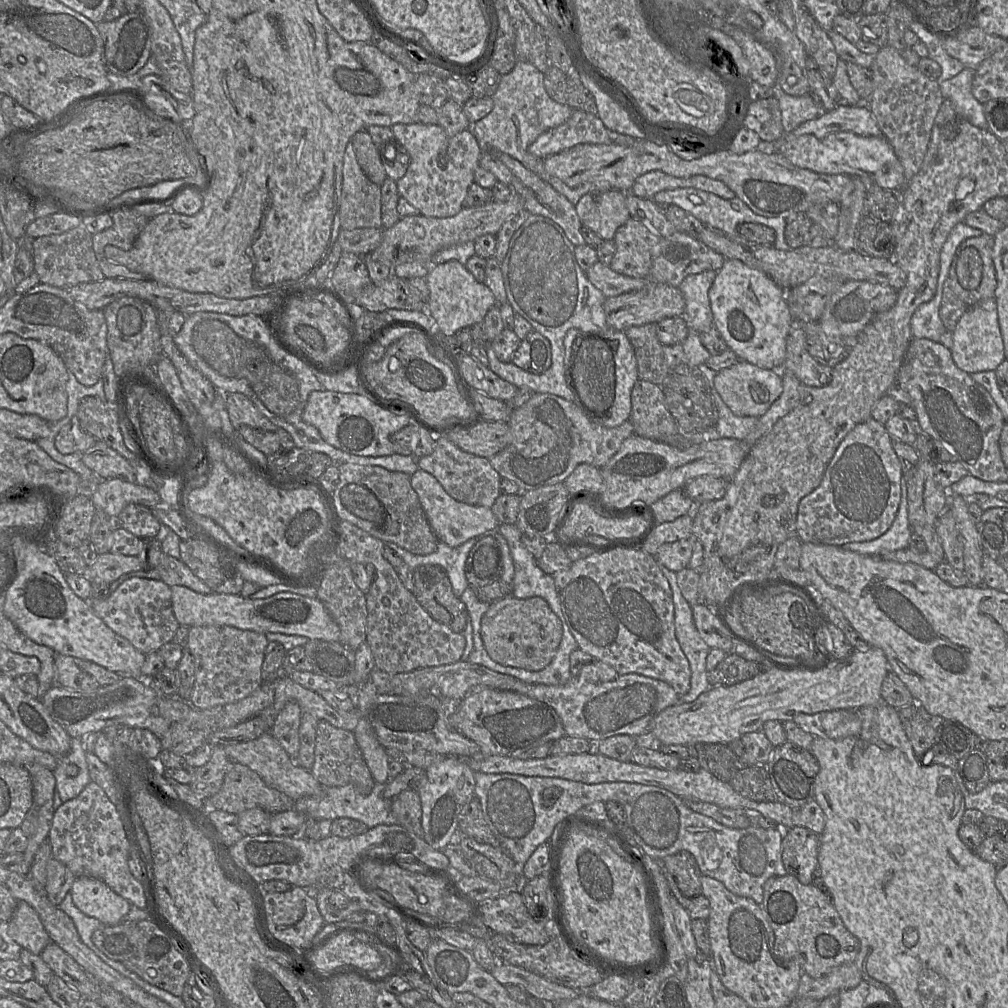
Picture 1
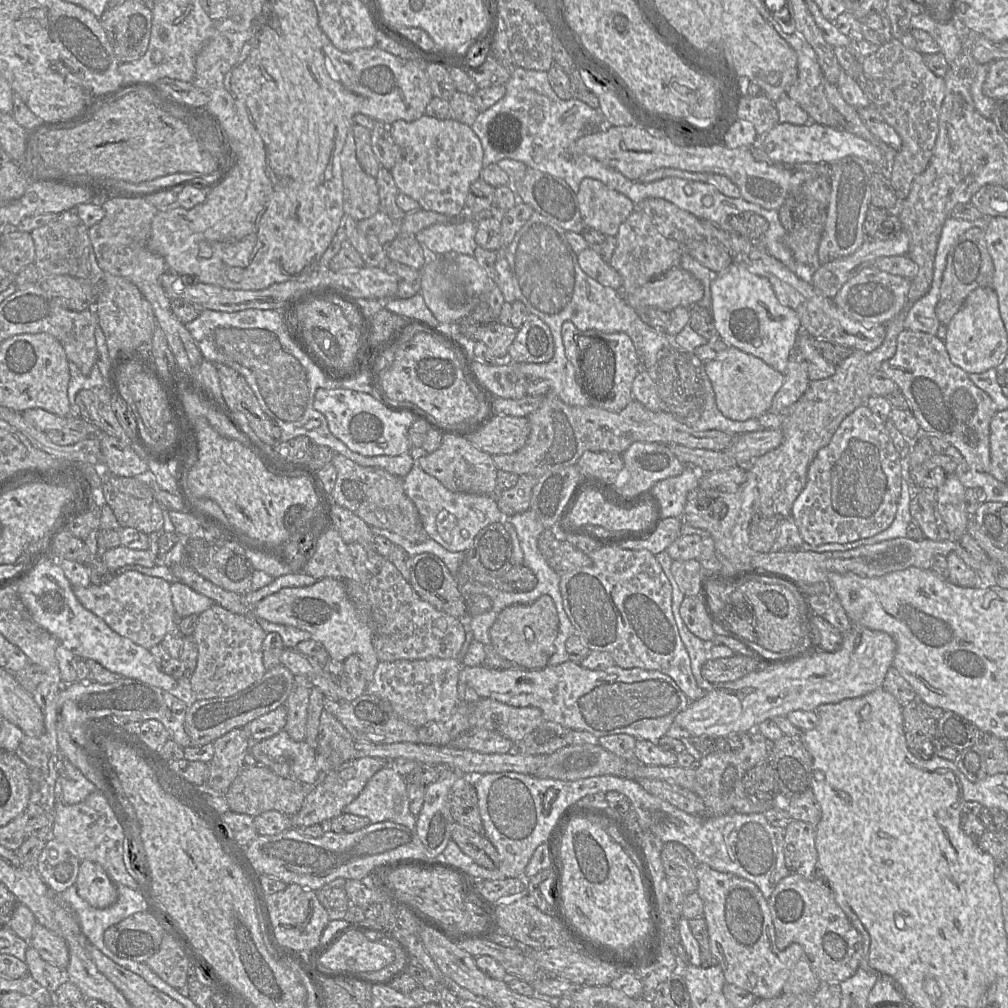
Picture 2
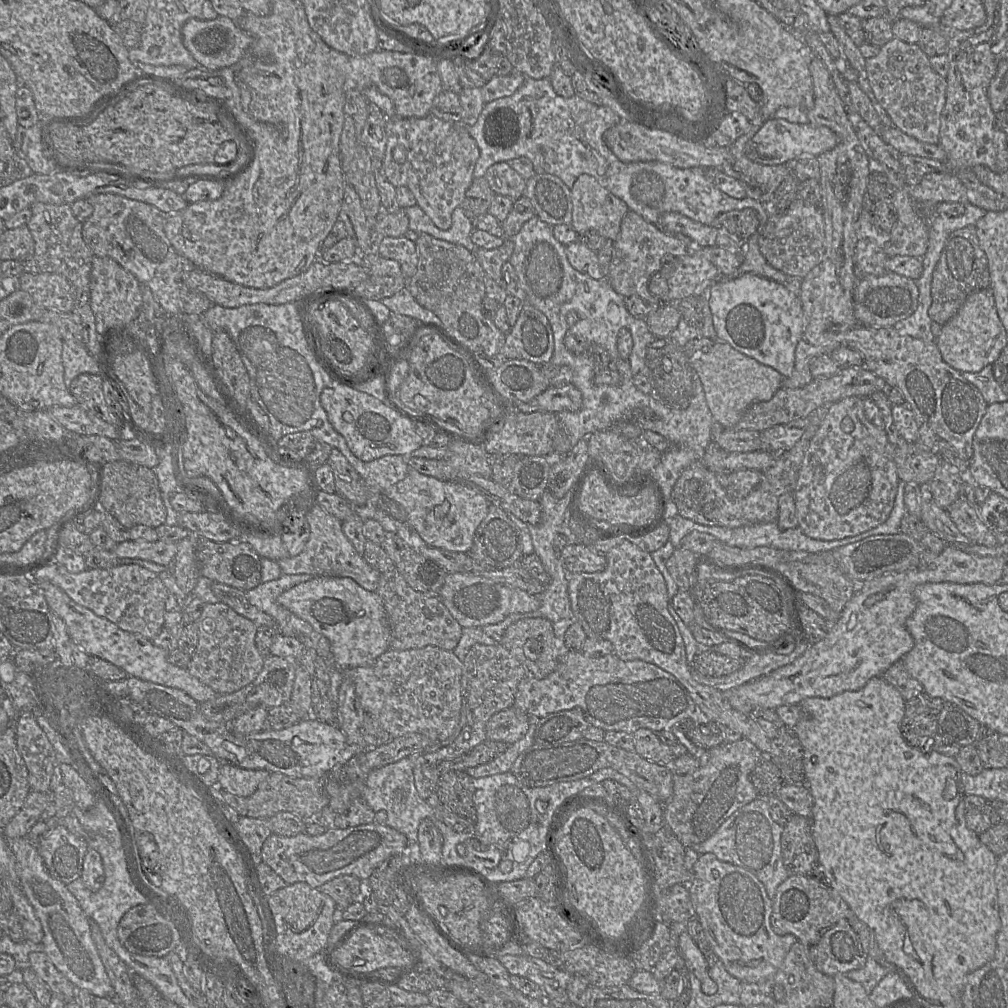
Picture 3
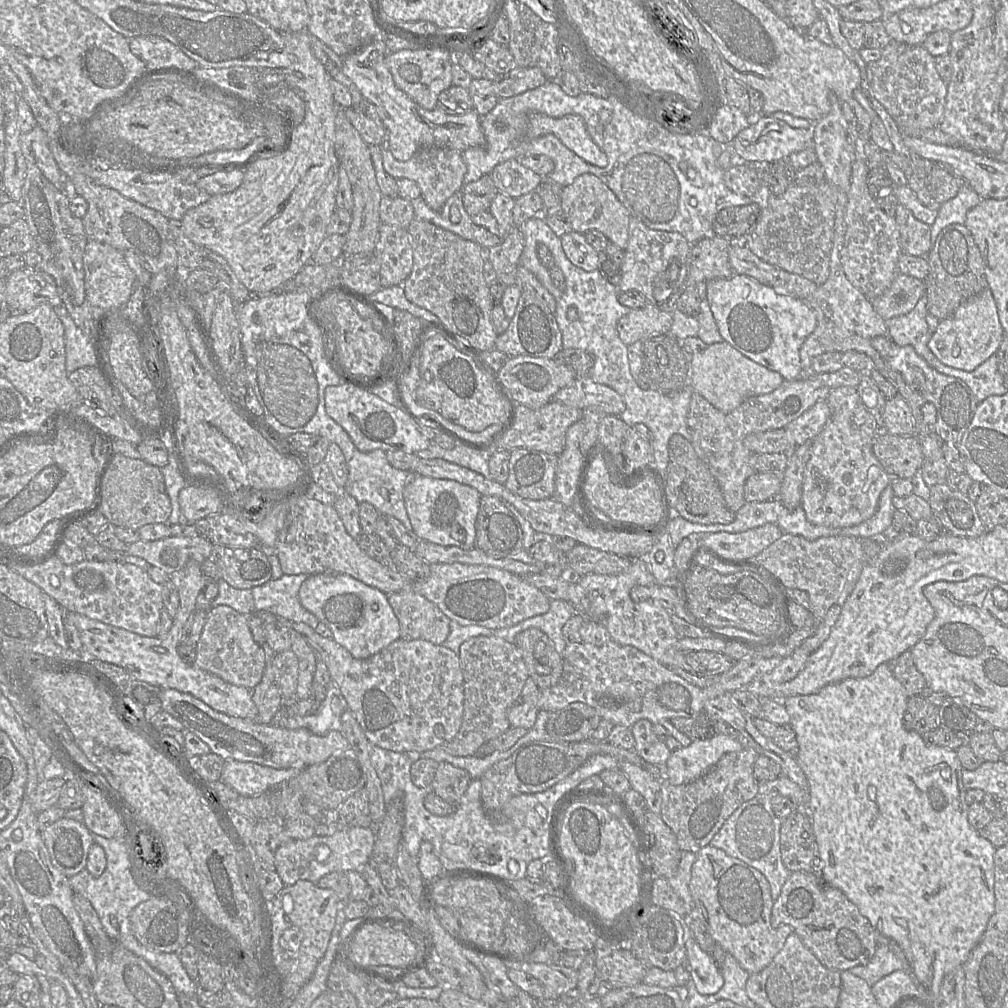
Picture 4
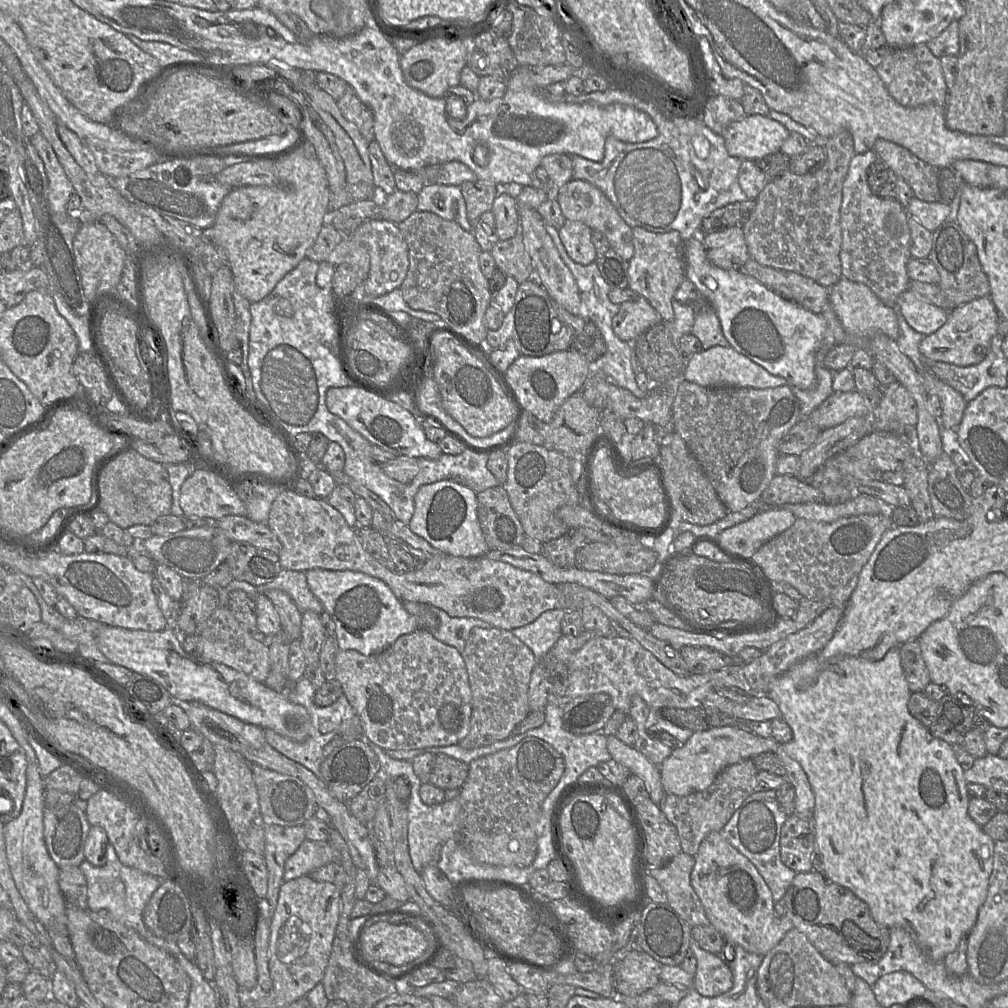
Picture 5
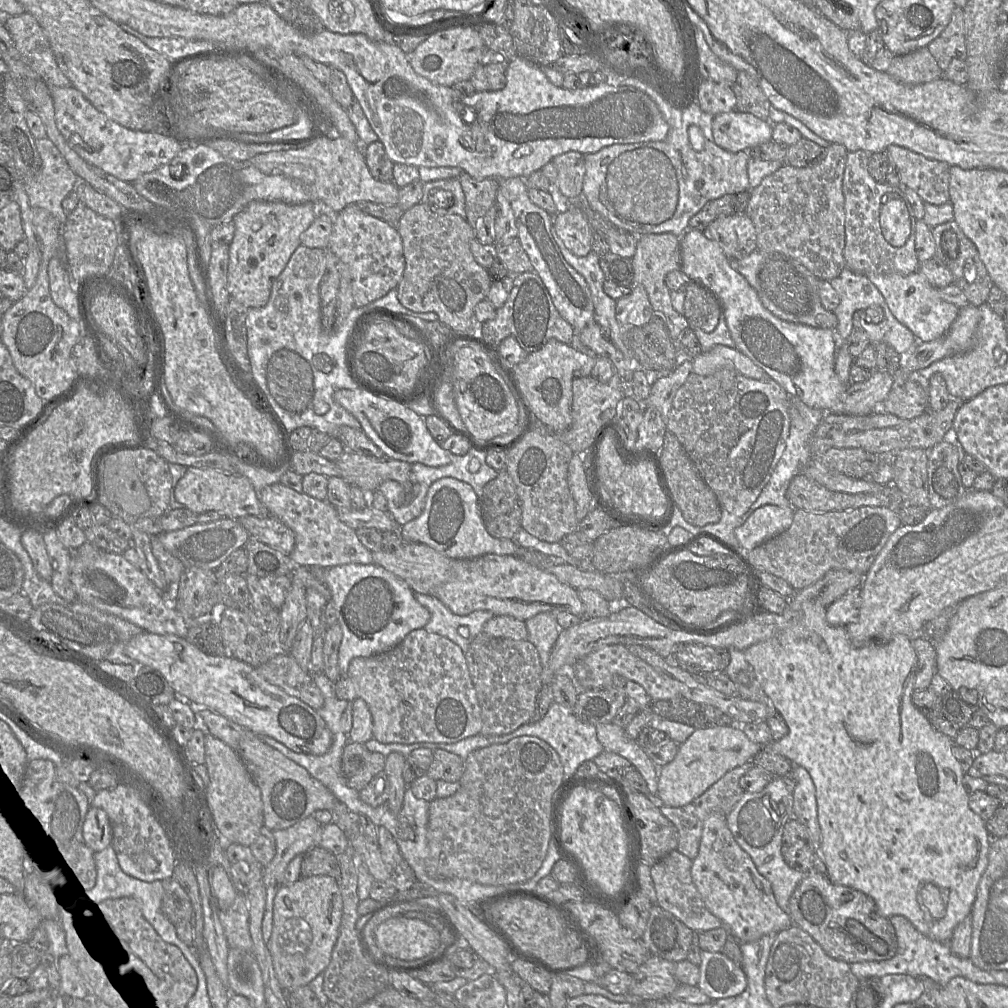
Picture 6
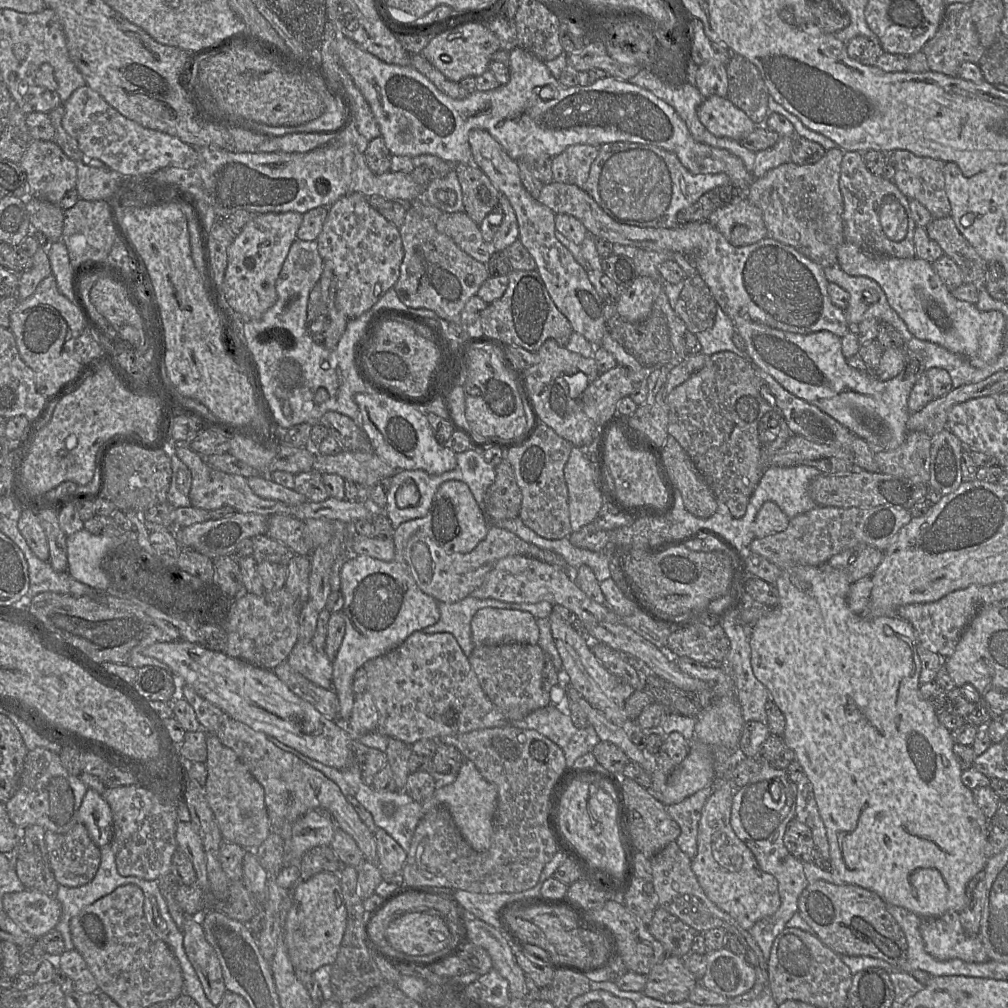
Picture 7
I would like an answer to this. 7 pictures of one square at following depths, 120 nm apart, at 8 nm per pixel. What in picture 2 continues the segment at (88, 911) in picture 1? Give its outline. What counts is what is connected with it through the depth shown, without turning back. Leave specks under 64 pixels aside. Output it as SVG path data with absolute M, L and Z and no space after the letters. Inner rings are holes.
M81 861L75 885L78 895L94 908L107 908L118 899L116 884L93 861Z

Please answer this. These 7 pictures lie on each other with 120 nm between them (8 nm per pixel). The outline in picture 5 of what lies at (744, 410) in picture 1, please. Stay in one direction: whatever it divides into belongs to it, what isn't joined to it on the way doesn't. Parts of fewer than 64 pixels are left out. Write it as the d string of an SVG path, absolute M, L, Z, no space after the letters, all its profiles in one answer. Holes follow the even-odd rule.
M713 346L688 358L684 379L708 388L746 387L776 388L787 385L785 378L770 374L766 369L737 352L733 347Z

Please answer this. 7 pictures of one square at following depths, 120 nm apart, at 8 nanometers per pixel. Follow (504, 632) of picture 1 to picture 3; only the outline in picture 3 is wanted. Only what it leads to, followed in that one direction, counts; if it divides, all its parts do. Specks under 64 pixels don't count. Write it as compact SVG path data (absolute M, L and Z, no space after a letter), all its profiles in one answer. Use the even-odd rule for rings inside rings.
M523 618L511 624L506 629L499 644L506 648L524 665L529 676L536 679L546 678L559 664L559 658L555 648L553 626L546 618Z

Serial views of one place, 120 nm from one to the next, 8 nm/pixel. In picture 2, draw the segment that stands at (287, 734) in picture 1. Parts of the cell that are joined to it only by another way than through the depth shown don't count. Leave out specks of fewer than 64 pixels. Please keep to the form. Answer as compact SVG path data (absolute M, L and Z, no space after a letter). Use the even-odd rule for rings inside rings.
M294 676L294 684L284 706L287 709L287 721L284 731L296 742L304 741L310 692L313 688L305 676Z

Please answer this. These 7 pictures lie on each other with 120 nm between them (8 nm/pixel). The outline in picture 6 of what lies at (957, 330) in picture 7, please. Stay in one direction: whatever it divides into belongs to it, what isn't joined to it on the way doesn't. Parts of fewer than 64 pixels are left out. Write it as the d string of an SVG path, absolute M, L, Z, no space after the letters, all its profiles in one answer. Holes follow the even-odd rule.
M920 271L908 275L868 273L866 277L881 292L894 317L921 342L943 337L960 312L958 307L941 298L938 288L931 285Z

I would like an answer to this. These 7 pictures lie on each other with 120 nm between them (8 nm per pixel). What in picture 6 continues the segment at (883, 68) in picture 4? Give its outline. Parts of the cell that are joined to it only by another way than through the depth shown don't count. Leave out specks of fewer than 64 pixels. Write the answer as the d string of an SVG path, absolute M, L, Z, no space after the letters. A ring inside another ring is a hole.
M928 47L894 56L886 73L907 85L929 83L944 76Z

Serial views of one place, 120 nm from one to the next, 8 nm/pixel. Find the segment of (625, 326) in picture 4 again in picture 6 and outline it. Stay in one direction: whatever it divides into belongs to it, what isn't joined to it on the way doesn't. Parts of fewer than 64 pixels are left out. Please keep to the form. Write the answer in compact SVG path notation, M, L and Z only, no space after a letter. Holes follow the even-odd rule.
M640 284L632 285L629 295L616 300L616 320L621 326L642 326L654 316L645 288Z

